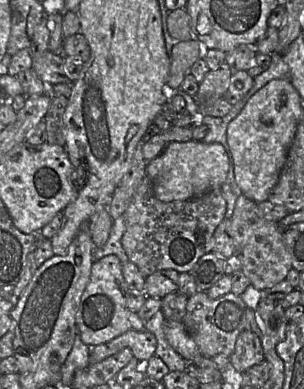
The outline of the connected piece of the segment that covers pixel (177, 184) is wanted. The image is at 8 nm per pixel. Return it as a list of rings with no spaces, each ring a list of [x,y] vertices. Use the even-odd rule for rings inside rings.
[[[195,140],[168,143],[164,151],[146,164],[146,176],[152,183],[155,197],[162,202],[189,200],[220,189],[229,169],[229,159],[220,143]]]

